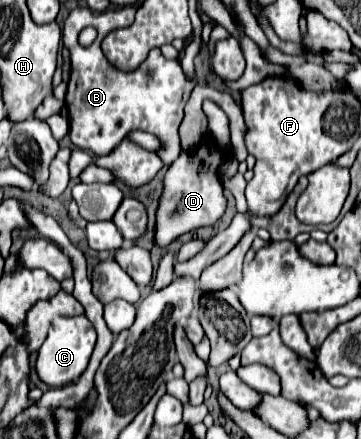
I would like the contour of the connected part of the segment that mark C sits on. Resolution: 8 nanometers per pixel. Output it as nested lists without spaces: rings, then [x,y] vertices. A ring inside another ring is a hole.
[[[57,316],[51,324],[51,332],[49,332],[47,340],[43,342],[43,346],[39,348],[39,354],[37,354],[35,370],[37,370],[39,380],[51,388],[67,386],[67,384],[79,380],[83,370],[87,370],[95,342],[97,342],[95,328],[85,316],[75,316],[75,318]]]

